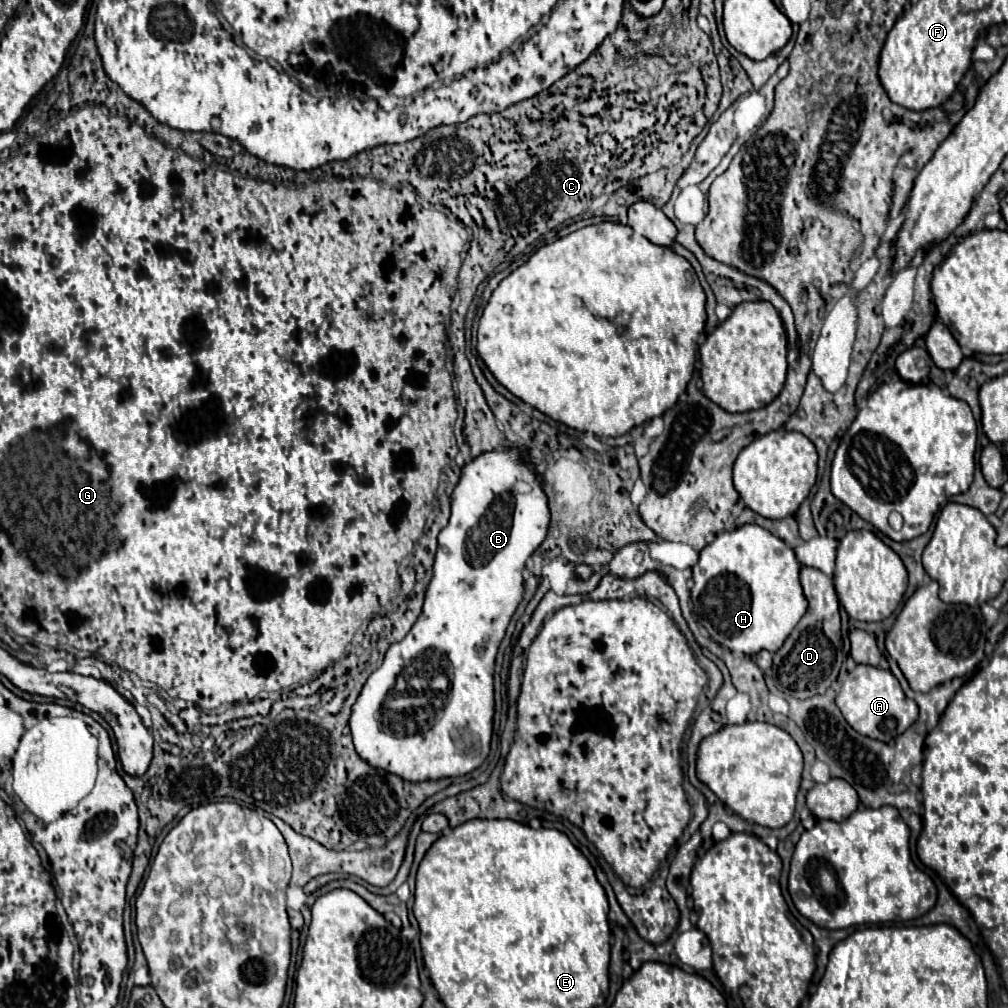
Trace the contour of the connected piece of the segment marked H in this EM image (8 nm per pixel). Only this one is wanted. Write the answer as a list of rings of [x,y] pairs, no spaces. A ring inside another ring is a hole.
[[[755,523],[719,533],[693,567],[693,615],[725,649],[745,655],[757,655],[763,649],[775,653],[807,611],[799,569],[793,549]]]

